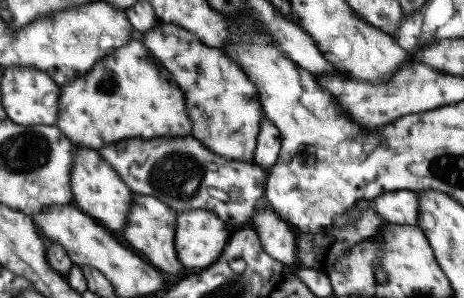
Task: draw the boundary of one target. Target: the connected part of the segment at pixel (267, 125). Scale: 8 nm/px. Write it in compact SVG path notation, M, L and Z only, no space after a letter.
M261 117L256 136L253 162L263 170L269 170L276 162L280 151L280 136L273 123Z

